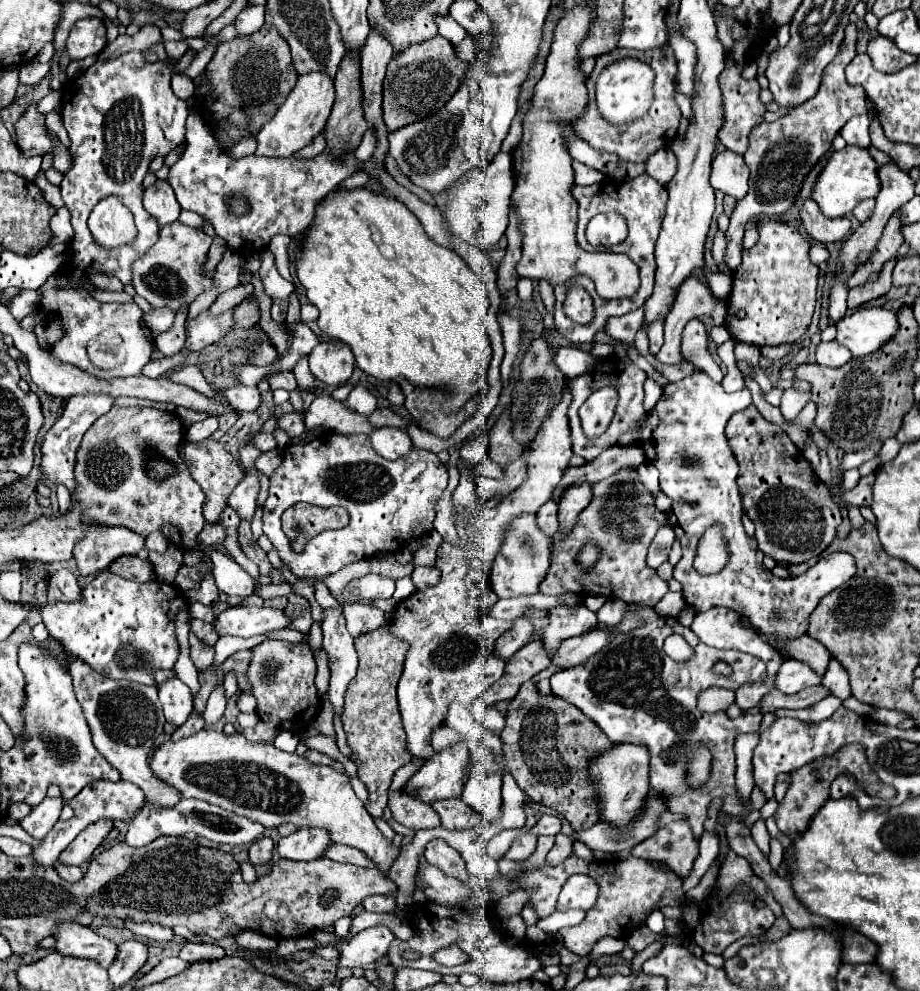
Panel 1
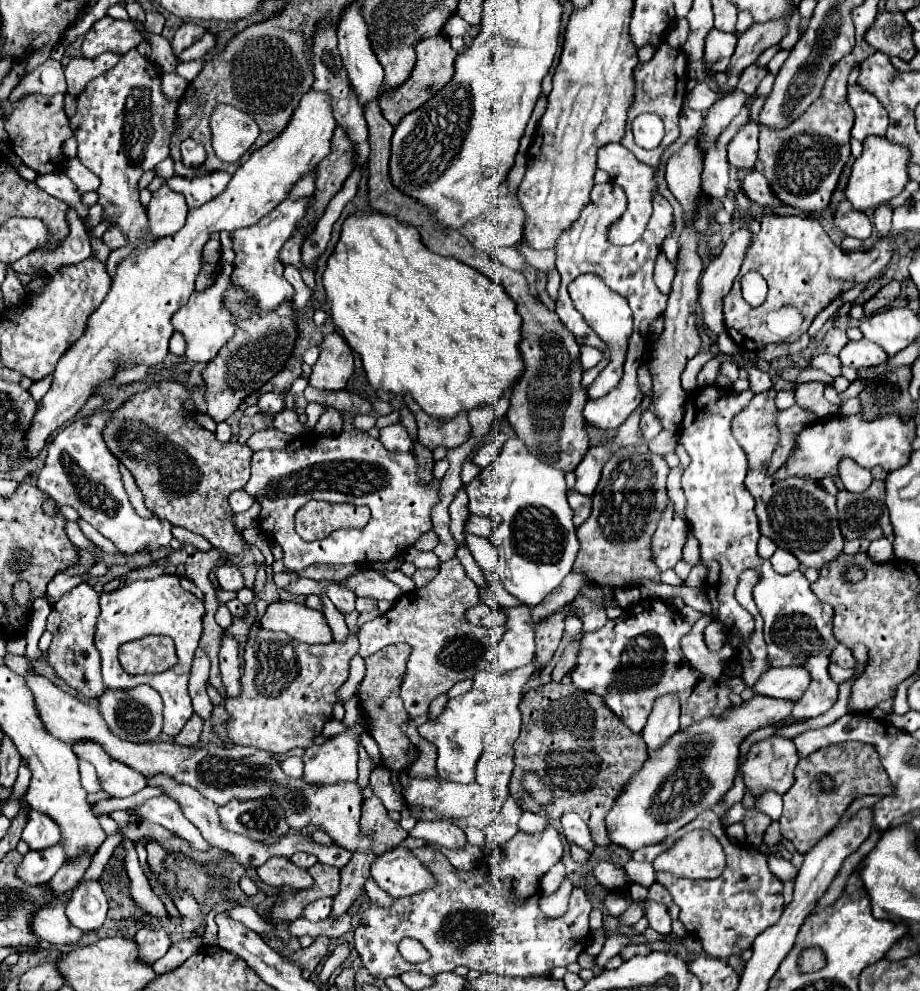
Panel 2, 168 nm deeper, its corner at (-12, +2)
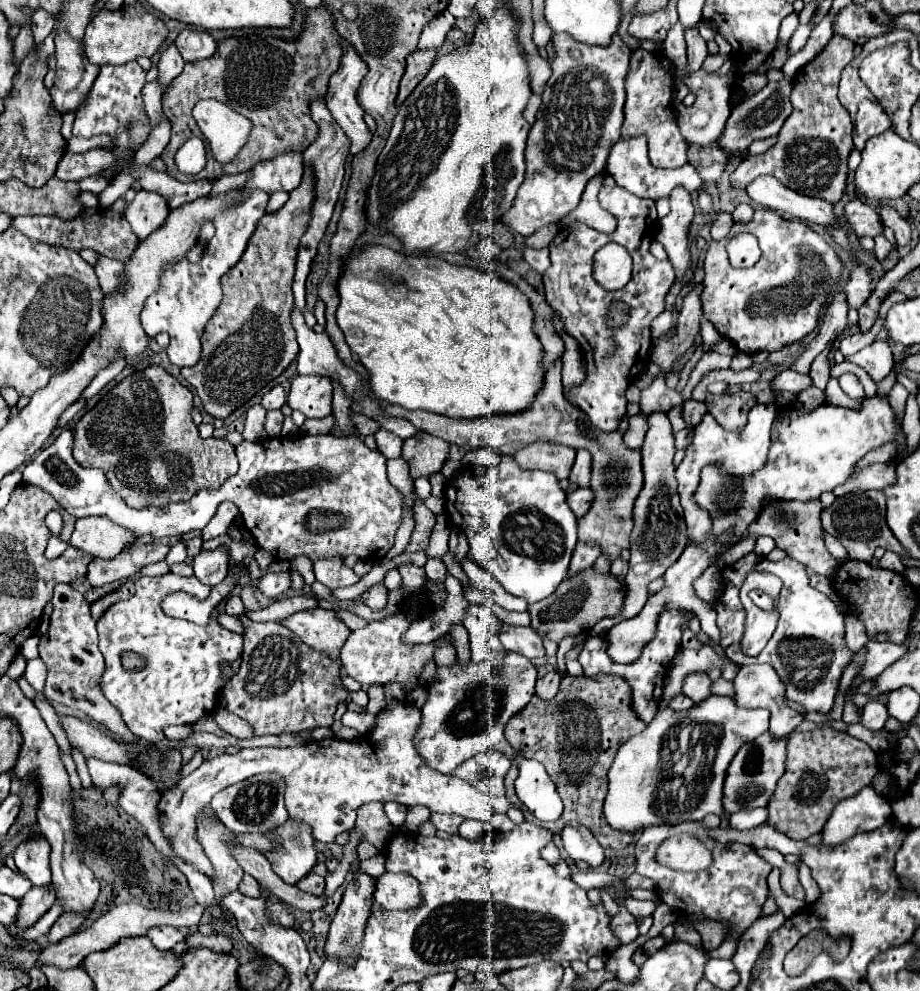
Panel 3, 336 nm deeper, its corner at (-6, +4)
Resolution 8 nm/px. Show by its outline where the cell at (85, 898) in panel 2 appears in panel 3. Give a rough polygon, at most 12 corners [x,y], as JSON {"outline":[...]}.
{"outline":[[64,915],[50,929],[50,943],[76,933],[86,915]]}

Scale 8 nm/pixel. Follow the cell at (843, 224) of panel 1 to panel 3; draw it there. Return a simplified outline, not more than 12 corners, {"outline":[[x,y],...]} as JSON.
{"outline":[[866,201],[846,203],[846,221],[858,237],[882,233],[878,213]]}

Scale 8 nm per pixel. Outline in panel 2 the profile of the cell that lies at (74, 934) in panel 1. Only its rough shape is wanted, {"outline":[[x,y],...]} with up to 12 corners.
{"outline":[[62,903],[32,913],[38,939],[72,945],[82,931],[68,921]]}

